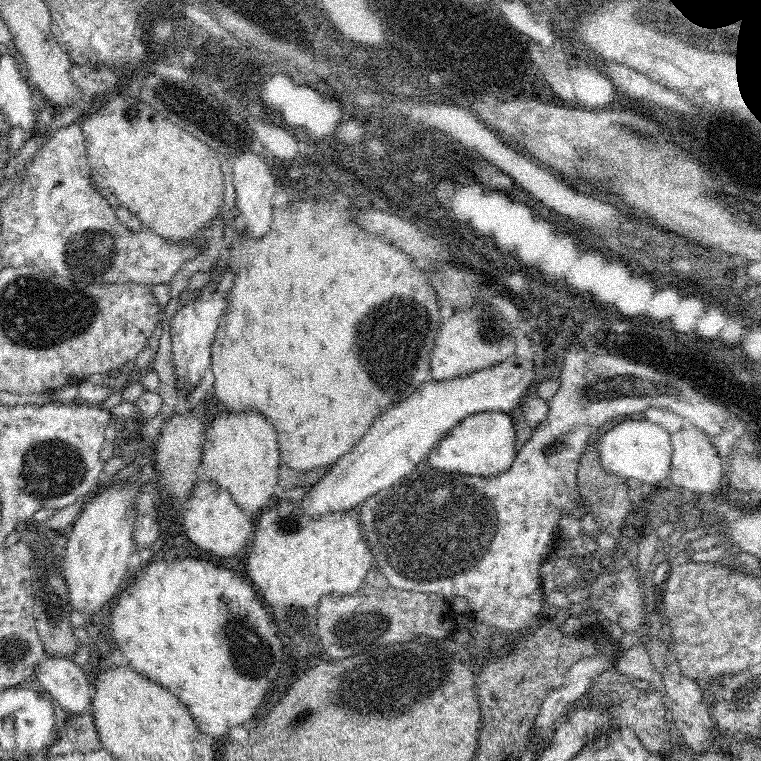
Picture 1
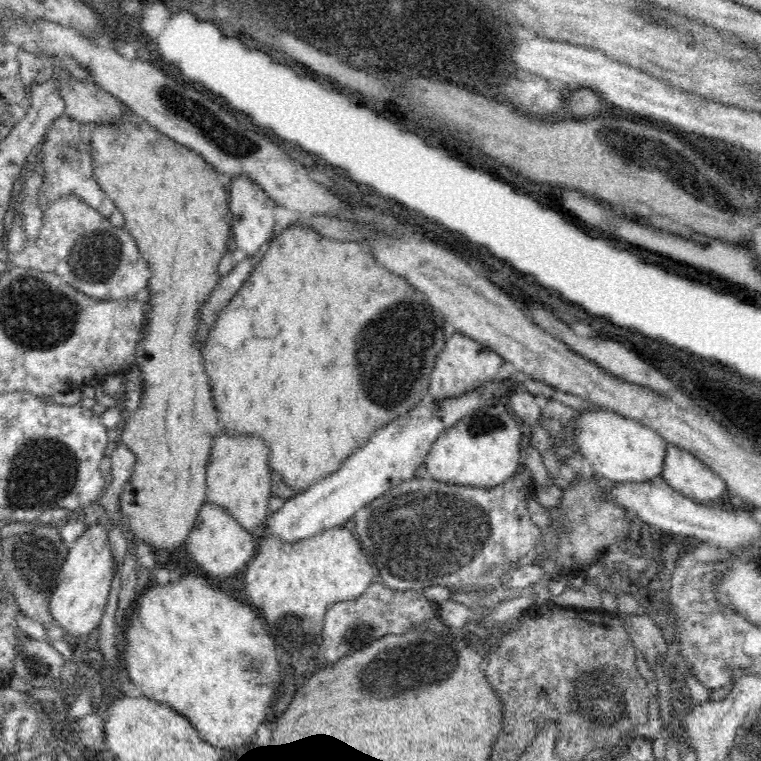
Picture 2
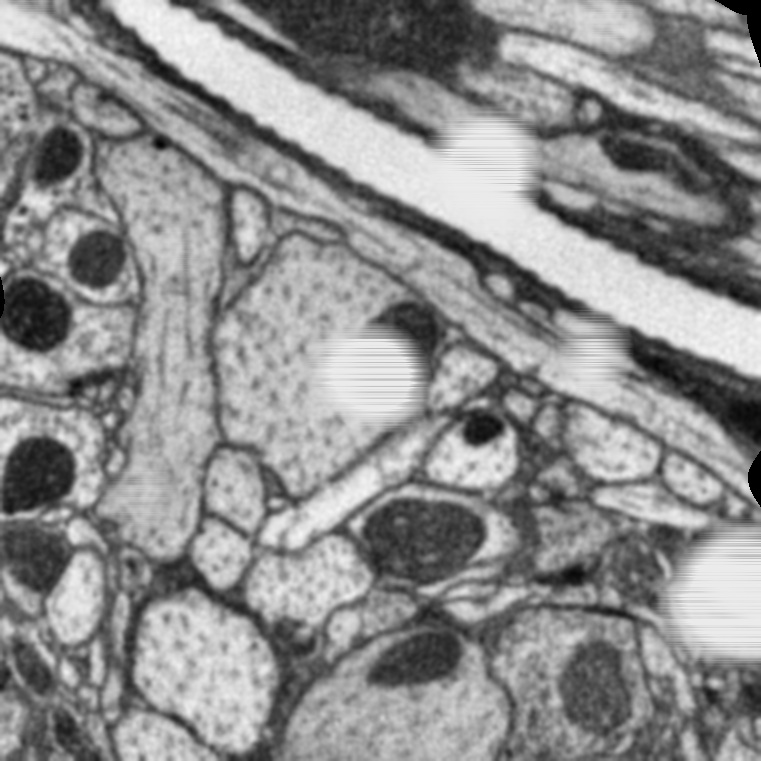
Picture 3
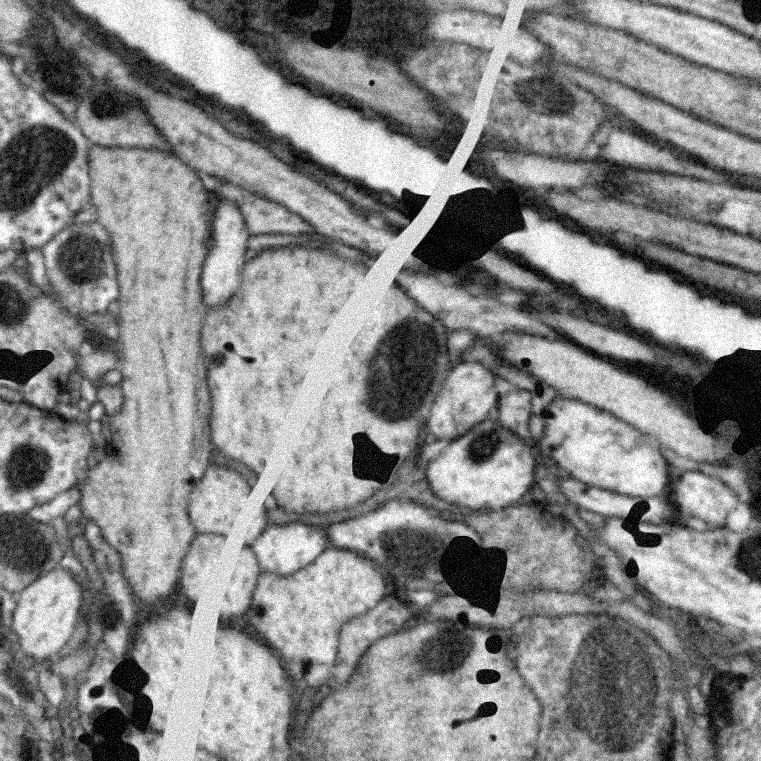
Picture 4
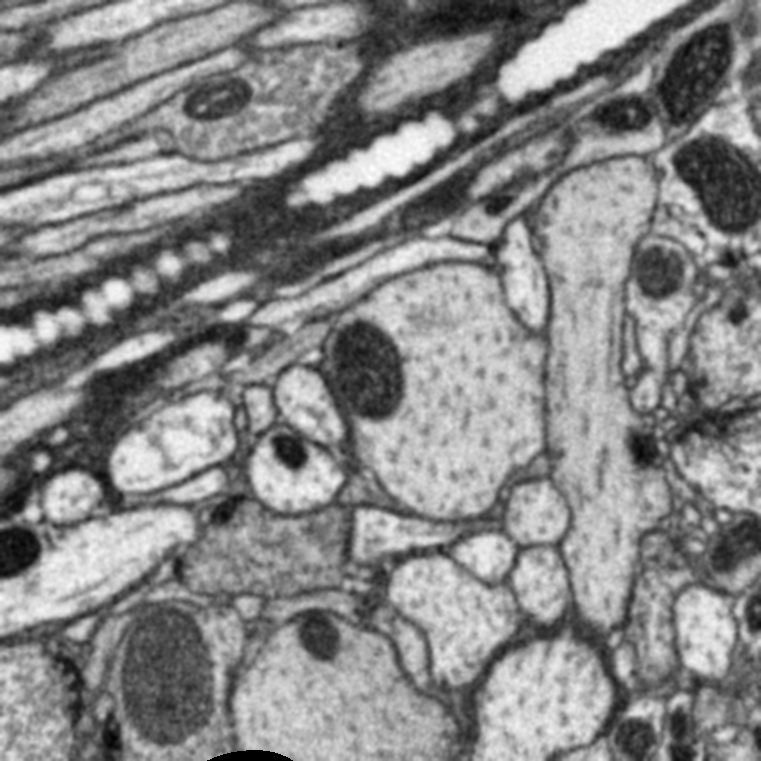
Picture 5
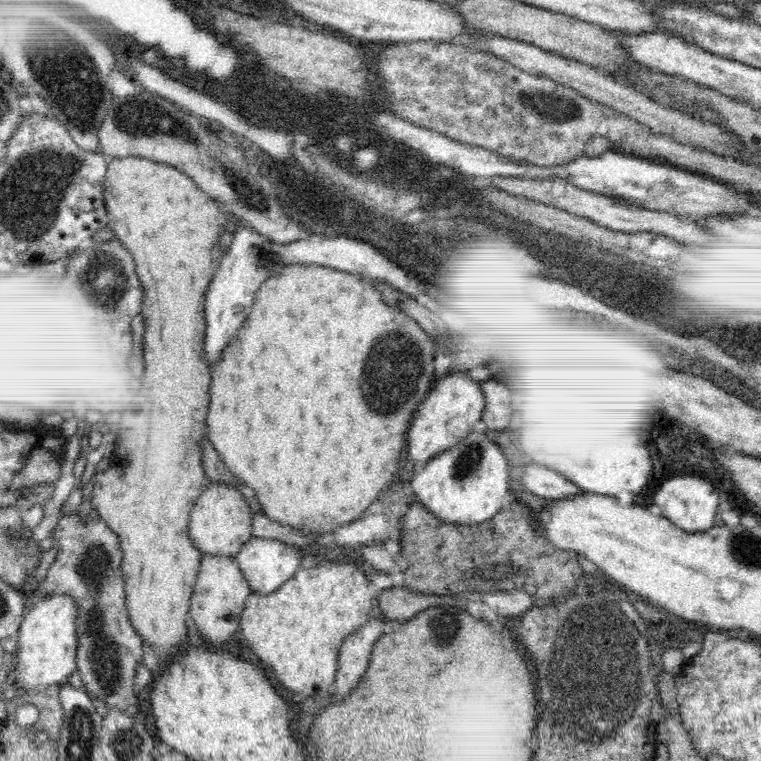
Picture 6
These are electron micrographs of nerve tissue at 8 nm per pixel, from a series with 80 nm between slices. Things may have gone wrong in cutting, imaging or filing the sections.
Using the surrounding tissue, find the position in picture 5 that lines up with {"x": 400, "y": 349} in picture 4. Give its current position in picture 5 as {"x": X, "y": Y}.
{"x": 369, "y": 345}

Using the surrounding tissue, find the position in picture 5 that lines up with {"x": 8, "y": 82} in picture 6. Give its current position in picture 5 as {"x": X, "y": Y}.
{"x": 752, "y": 82}

